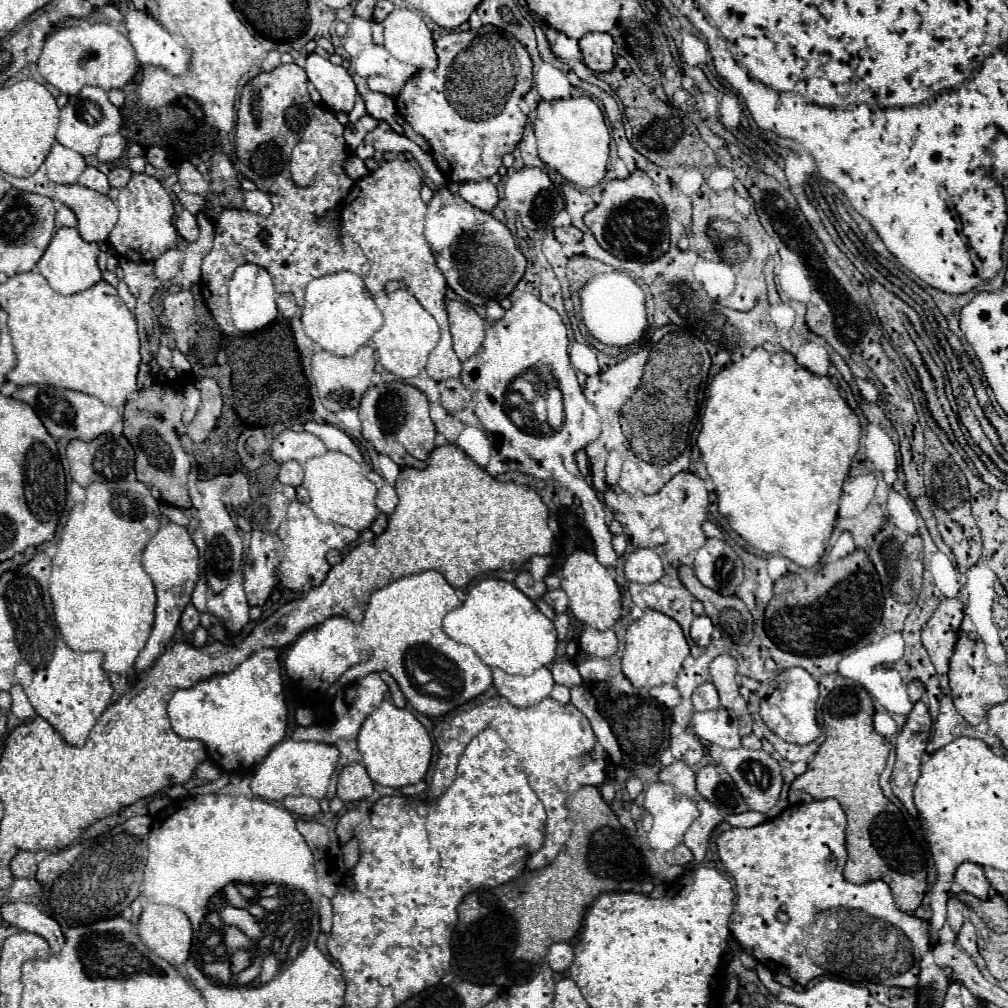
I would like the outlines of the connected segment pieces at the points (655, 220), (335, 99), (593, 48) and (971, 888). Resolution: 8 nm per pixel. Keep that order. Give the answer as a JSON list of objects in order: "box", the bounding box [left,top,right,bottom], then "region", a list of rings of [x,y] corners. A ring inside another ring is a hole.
[{"box":[584,171,670,263],"region":[[[634,171],[626,179],[612,179],[602,191],[602,201],[584,215],[584,225],[592,231],[598,245],[618,259],[650,263],[650,261],[656,261],[658,257],[662,257],[670,249],[668,215],[666,215],[666,209],[662,207],[662,199],[660,199],[652,179],[644,171]]]},{"box":[306,53,358,113],"region":[[[312,53],[306,57],[306,75],[334,113],[350,113],[358,93],[350,75],[340,65],[332,65],[328,59]]]},{"box":[580,33,614,73],"region":[[[588,33],[580,39],[580,51],[584,53],[584,63],[600,73],[614,69],[614,43],[608,33]]]},{"box":[954,863,990,899],"region":[[[962,863],[954,873],[954,881],[960,885],[964,893],[976,895],[980,899],[990,899],[990,883],[984,877],[982,867],[974,863]]]}]

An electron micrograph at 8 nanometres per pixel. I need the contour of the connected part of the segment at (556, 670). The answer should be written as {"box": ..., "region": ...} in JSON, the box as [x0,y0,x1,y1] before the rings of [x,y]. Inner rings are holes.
{"box":[550,661,582,687],"region":[[[558,661],[558,663],[554,663],[550,667],[550,673],[552,673],[556,685],[574,687],[574,685],[580,685],[582,683],[582,677],[580,677],[576,665],[570,663],[570,661]]]}

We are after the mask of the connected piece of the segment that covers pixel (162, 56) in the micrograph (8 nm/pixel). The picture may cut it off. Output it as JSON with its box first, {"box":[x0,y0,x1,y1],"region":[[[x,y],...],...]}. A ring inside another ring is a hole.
{"box":[126,11,190,75],"region":[[[128,11],[126,29],[136,59],[142,65],[160,65],[172,75],[182,75],[186,71],[190,49],[184,47],[184,41],[178,35],[168,33],[146,11]]]}

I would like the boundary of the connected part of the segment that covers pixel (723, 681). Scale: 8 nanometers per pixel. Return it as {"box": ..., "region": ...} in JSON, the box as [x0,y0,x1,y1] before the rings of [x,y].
{"box":[710,655,746,715],"region":[[[718,655],[710,661],[710,679],[718,689],[720,707],[736,715],[746,713],[746,699],[738,691],[738,663],[732,655]]]}

